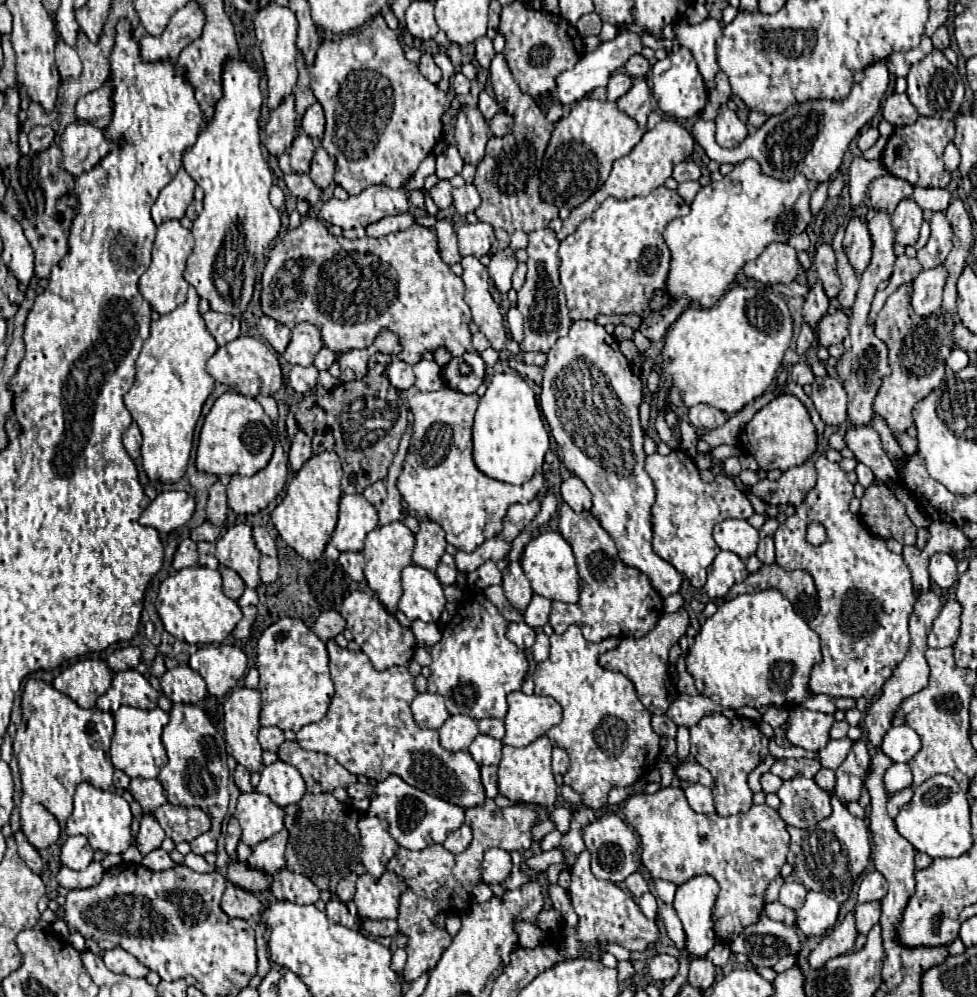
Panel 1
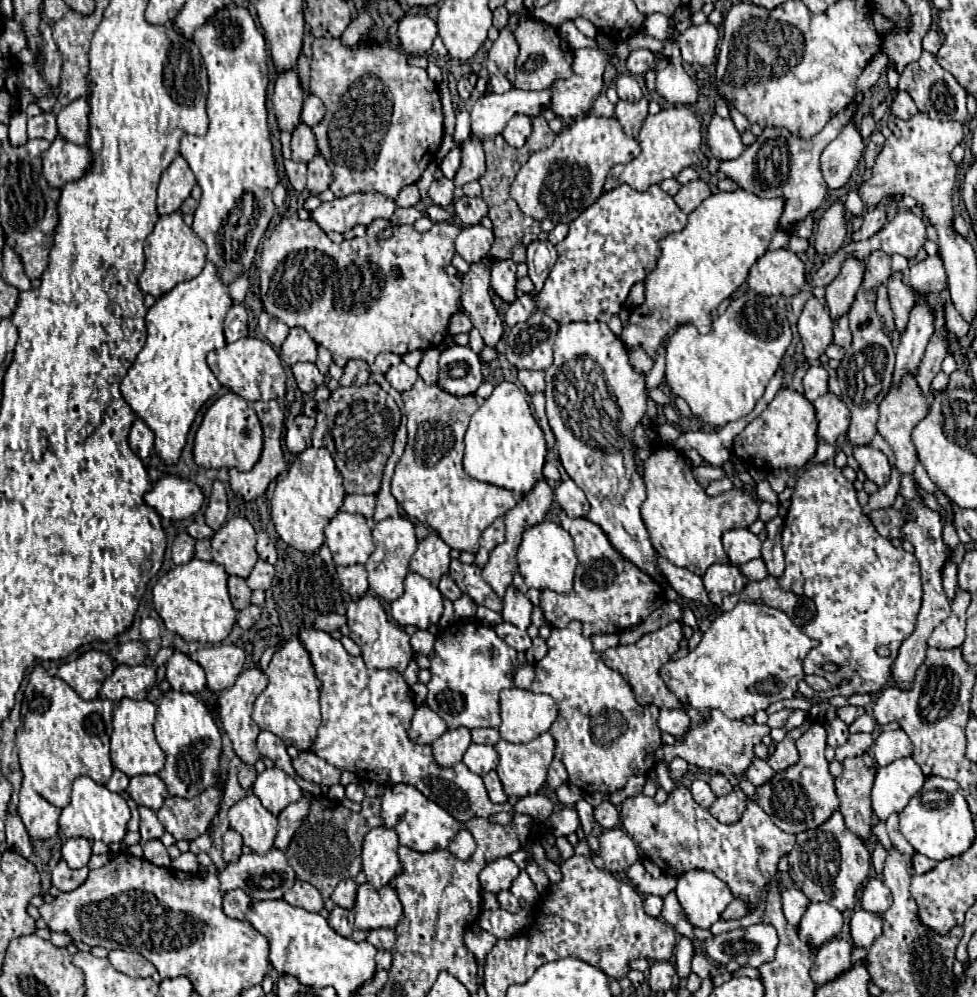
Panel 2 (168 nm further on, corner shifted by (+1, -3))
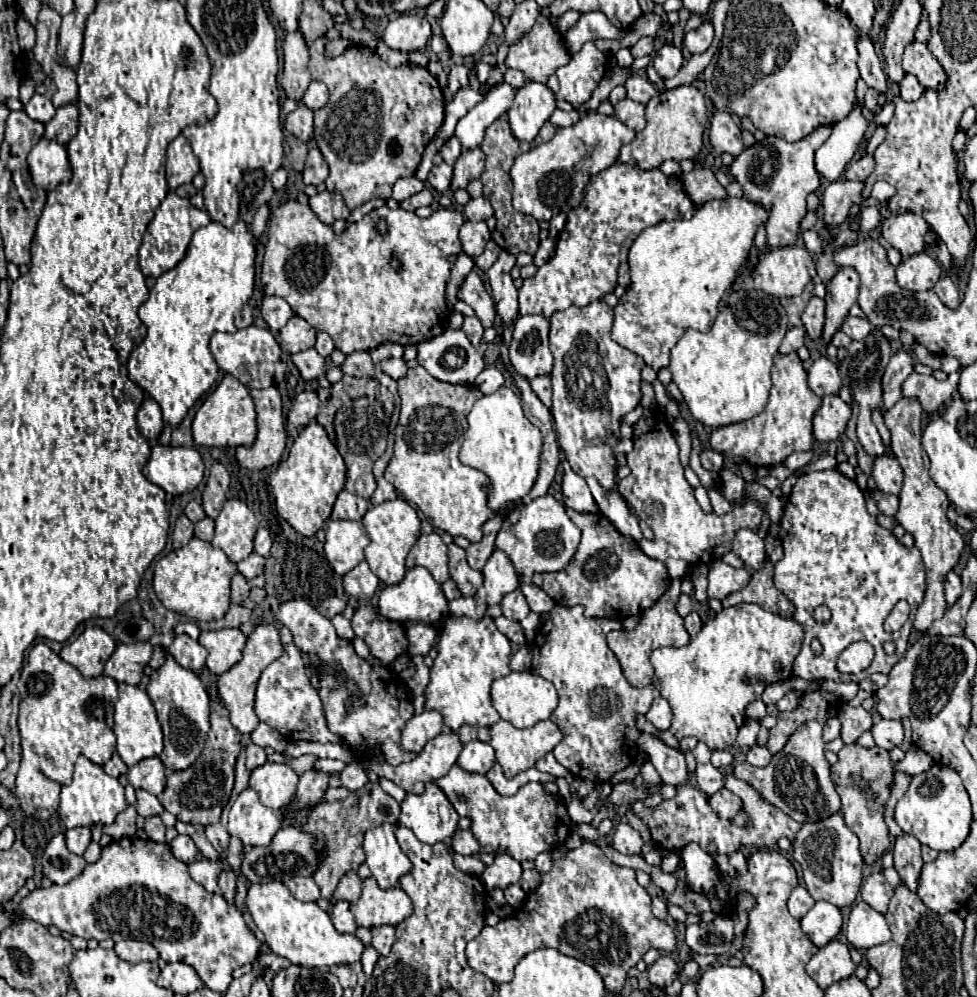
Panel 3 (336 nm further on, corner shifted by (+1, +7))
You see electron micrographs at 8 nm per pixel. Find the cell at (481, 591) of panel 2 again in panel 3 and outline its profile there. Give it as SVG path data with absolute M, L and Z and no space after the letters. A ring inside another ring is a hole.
M449 544L449 576L463 596L475 596L483 586L483 574L467 564L465 550L457 544Z

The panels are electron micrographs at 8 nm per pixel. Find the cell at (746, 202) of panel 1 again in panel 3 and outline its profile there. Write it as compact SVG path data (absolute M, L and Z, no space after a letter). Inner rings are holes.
M727 196L723 200L705 202L691 220L683 220L679 224L659 222L655 226L645 228L631 246L629 252L629 268L631 268L631 288L623 294L615 308L615 322L611 336L621 346L629 348L637 356L645 360L655 372L669 366L669 350L681 338L685 328L695 328L699 332L709 332L713 320L717 316L717 304L725 292L733 286L739 268L749 256L749 248L753 244L755 232L769 218L769 210L757 202L747 198Z

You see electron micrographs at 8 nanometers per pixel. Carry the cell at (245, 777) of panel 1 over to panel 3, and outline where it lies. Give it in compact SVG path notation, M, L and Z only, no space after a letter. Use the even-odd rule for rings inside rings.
M249 742L247 744L247 762L245 762L247 770L255 770L257 766L263 766L265 762L267 762L267 756L265 756L263 748L253 744L253 742Z

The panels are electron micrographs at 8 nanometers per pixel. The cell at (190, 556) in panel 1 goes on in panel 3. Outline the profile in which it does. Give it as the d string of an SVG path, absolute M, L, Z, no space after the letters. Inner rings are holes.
M179 516L173 528L173 548L185 546L193 538L193 522L187 516Z

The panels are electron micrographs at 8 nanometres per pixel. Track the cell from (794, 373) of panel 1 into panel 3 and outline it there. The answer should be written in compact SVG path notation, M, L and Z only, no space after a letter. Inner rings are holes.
M821 356L817 358L811 368L807 370L807 378L809 378L809 388L819 396L827 396L827 394L837 394L841 388L841 378L837 372L837 364L831 362L829 358Z

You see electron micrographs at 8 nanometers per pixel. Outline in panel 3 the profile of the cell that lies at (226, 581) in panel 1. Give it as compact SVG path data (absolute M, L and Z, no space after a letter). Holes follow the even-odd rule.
M237 572L231 578L231 602L233 604L243 604L243 600L249 596L249 592L251 592L251 588L249 588L247 578Z

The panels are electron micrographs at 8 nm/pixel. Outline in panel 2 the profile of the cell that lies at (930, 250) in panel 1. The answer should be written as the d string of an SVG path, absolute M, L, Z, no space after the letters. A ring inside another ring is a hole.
M929 256L909 268L909 288L915 294L941 294L947 290L947 274L939 256Z

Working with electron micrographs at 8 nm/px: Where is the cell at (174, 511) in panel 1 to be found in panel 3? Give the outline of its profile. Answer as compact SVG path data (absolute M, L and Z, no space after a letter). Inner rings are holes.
M155 446L143 470L145 478L171 496L193 492L203 480L203 460L195 448Z

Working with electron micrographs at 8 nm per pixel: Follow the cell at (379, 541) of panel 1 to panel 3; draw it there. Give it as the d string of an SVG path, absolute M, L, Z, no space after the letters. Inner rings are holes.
M397 498L391 502L383 502L379 506L369 506L367 514L363 516L363 526L371 538L371 544L365 548L365 560L367 560L369 568L373 570L373 574L387 586L401 582L401 578L407 572L407 568L405 568L407 552L419 538L417 512L405 500Z

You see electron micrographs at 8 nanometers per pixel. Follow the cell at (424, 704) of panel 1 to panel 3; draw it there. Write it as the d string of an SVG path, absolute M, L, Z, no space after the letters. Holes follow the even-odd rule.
M425 710L415 714L403 728L401 748L409 752L421 752L425 742L443 732L443 718L435 710Z

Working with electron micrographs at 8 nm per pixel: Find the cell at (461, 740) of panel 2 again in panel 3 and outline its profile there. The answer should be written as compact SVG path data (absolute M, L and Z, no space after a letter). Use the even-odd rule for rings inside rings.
M445 730L445 732L441 732L439 736L435 736L433 740L429 740L427 744L425 744L425 748L423 748L423 752L419 752L419 756L415 758L415 760L411 760L411 762L403 762L403 764L399 764L399 766L391 766L391 764L387 764L387 762L377 762L377 760L373 760L373 762L369 762L369 770L371 772L375 772L379 778L387 778L387 780L391 780L391 782L395 782L397 786L401 786L405 792L415 792L415 794L419 794L419 792L423 792L423 784L425 782L433 782L433 780L437 780L437 778L441 778L441 776L445 776L447 772L449 772L449 768L457 762L457 756L461 754L461 748L463 748L463 744L461 744L461 740L459 740L459 734L455 734L455 732L451 732L451 730Z

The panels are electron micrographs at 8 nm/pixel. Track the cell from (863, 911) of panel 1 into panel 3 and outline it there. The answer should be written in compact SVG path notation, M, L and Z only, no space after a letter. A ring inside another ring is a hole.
M863 900L851 906L851 914L847 922L849 944L853 944L857 950L867 950L871 946L887 942L889 938L891 938L889 926L877 910L873 910Z

